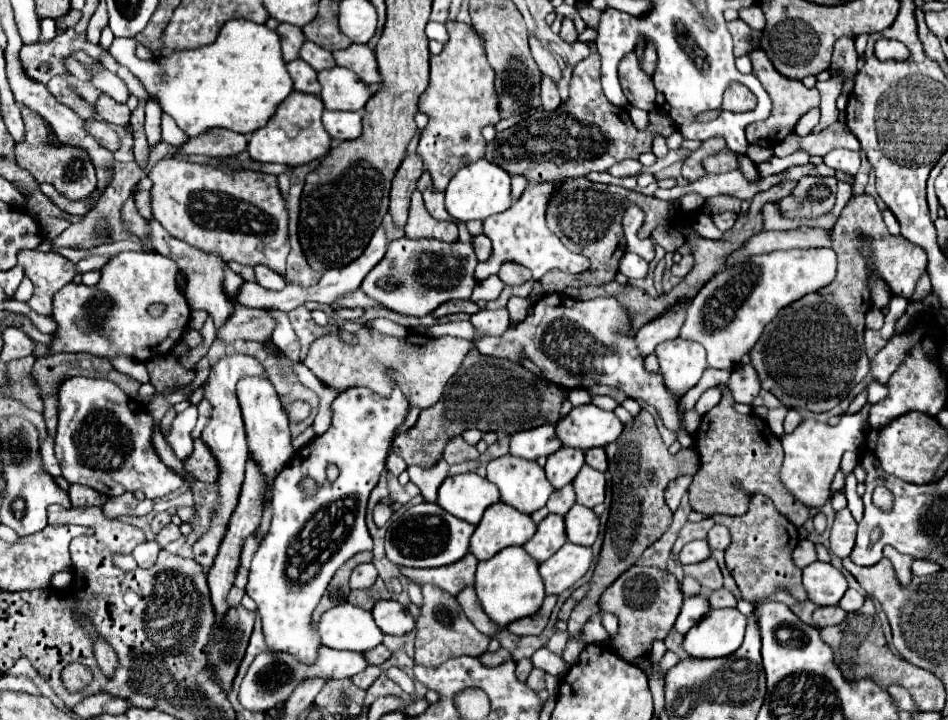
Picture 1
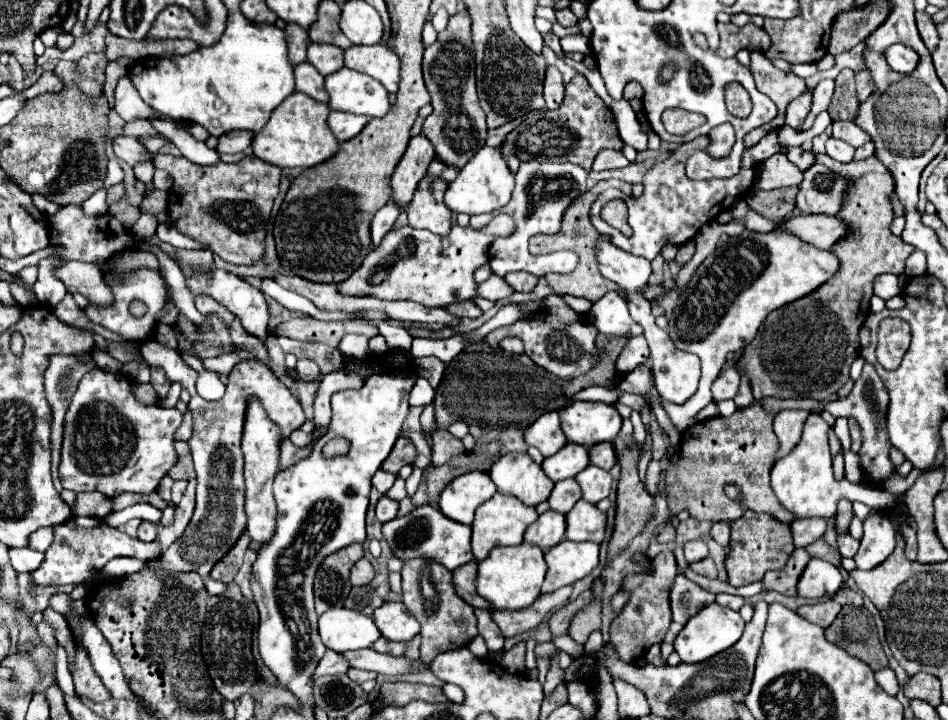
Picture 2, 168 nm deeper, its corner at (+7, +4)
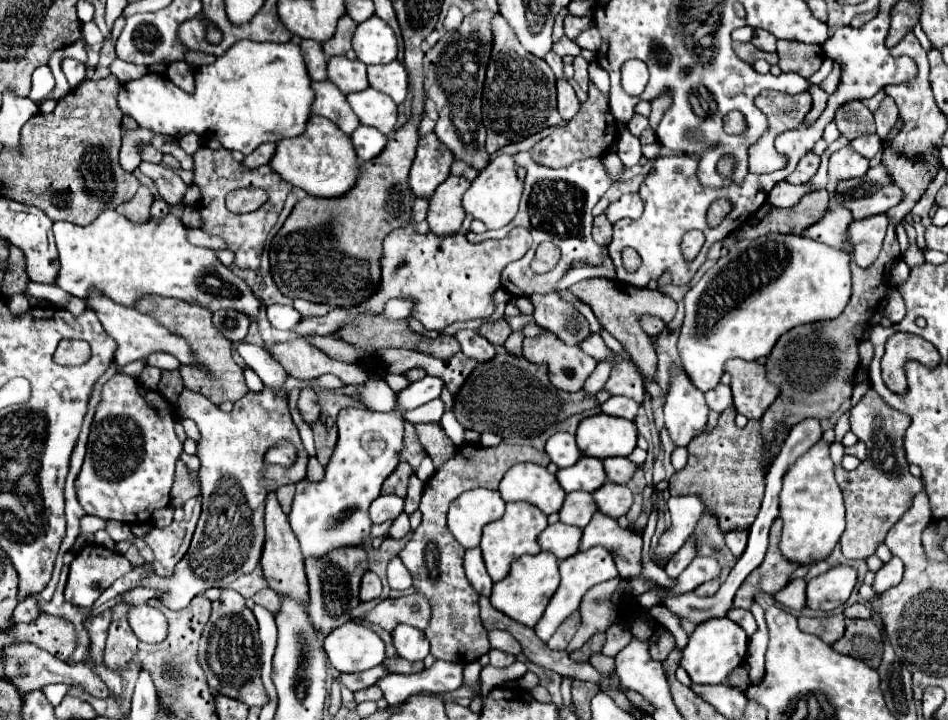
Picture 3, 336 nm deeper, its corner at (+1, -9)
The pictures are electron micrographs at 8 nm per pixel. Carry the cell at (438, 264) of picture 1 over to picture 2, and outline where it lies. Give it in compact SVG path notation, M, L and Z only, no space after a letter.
M507 214L495 216L483 230L471 230L469 226L461 228L455 224L447 236L439 236L429 230L417 230L411 226L393 228L381 240L379 248L373 248L367 254L361 268L355 270L343 284L339 284L337 290L343 296L373 296L379 300L413 300L429 308L473 300L477 296L477 282L473 278L473 272L487 262L487 250L493 244L493 240L501 236L511 236L511 232L515 232L515 222Z

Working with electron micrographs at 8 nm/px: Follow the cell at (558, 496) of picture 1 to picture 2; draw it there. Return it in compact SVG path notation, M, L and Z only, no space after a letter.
M567 478L567 480L559 480L549 496L549 506L555 510L555 512L561 512L561 514L567 514L577 502L581 500L581 488L577 484L575 478Z

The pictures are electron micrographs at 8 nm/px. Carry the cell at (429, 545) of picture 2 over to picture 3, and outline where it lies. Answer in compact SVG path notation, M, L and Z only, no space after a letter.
M473 547L473 549L467 549L465 551L463 569L465 569L465 575L467 575L469 583L475 587L475 591L489 597L491 595L493 581L491 581L491 577L485 571L485 565L483 565L483 559L481 559L481 549L479 547Z

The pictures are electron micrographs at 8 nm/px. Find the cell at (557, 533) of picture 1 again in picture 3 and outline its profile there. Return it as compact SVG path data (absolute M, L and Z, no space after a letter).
M555 523L555 525L547 525L547 529L537 537L537 543L541 545L543 551L549 551L559 561L563 561L569 555L577 553L579 539L581 539L581 529L579 527L571 527L571 525L565 525L565 523Z

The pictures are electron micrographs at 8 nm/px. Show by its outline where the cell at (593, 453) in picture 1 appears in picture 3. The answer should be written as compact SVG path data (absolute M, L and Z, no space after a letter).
M607 457L603 459L603 467L607 473L607 479L613 483L627 483L637 469L637 465L627 457Z

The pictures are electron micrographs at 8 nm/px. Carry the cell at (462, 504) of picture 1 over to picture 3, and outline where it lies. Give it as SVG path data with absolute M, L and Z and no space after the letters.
M471 489L459 495L447 513L447 525L453 537L463 547L477 547L483 525L501 519L505 513L505 501L499 491Z

